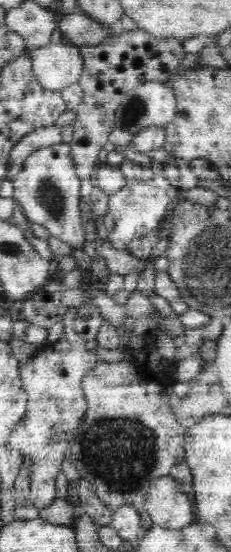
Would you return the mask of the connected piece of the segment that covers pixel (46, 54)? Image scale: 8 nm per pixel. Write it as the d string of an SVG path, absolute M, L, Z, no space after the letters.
M67 41L31 50L30 58L39 84L50 91L61 91L78 82L84 67L79 46Z

